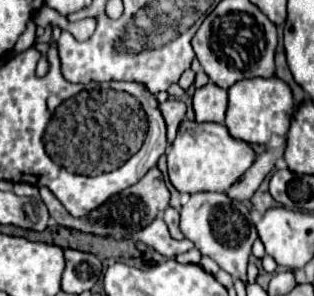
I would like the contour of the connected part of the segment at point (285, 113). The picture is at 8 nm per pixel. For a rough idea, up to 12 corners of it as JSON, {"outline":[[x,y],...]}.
{"outline":[[280,78],[228,88],[226,126],[248,144],[286,136],[292,92]]}

